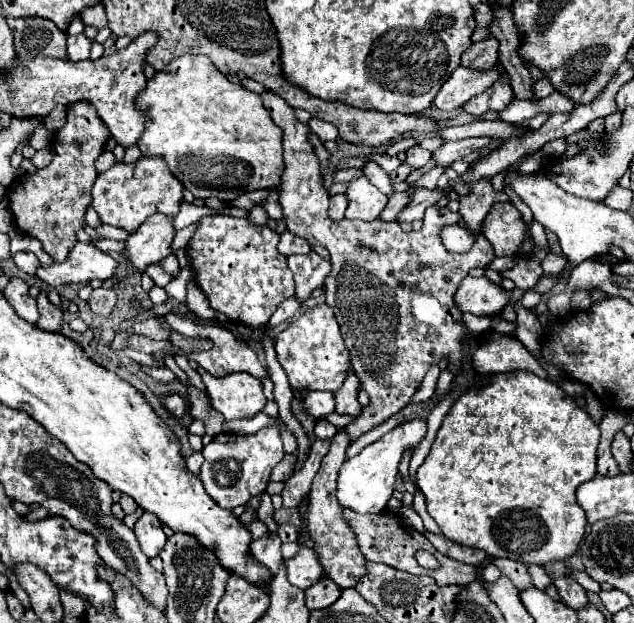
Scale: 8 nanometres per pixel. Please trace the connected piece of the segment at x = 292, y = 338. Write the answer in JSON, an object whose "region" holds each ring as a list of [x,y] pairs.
{"region":[[[327,303],[309,307],[293,323],[289,323],[289,327],[275,337],[275,351],[281,367],[287,373],[291,387],[301,387],[301,389],[335,387],[337,391],[343,387],[343,381],[351,371],[349,349],[345,347],[335,315]]]}

